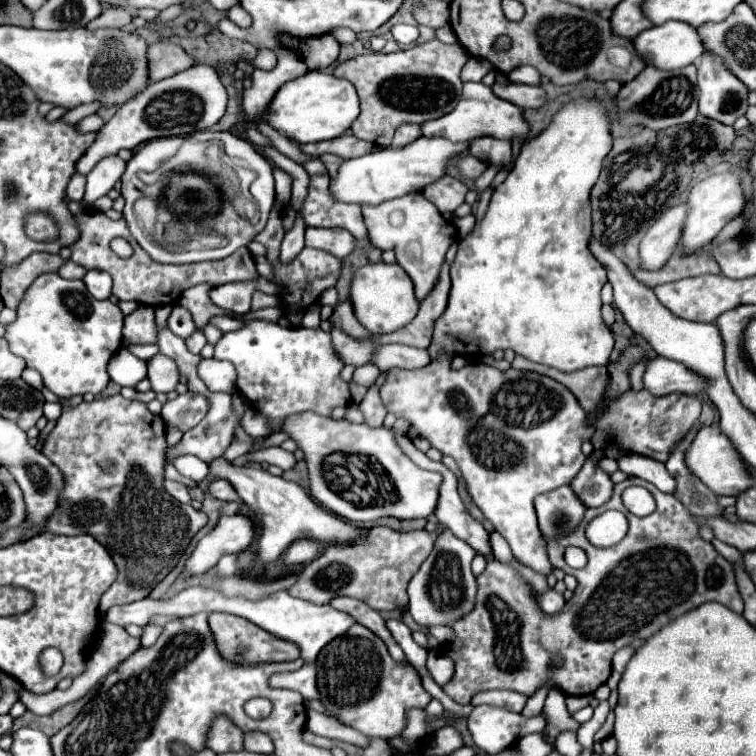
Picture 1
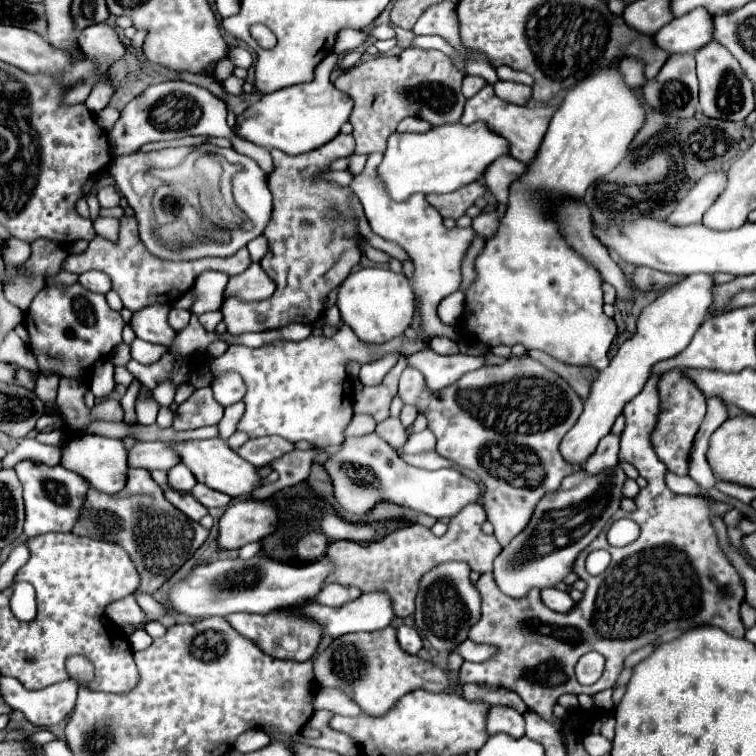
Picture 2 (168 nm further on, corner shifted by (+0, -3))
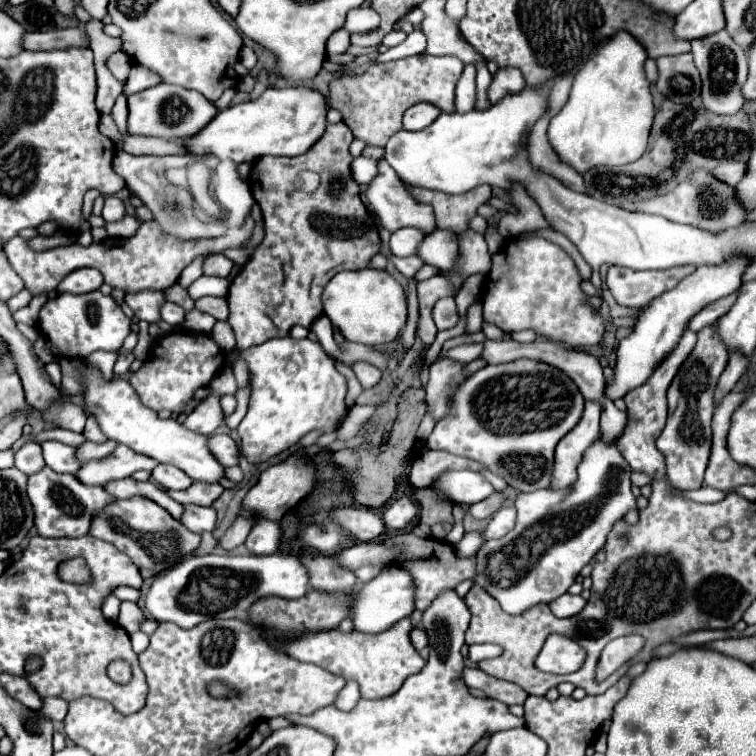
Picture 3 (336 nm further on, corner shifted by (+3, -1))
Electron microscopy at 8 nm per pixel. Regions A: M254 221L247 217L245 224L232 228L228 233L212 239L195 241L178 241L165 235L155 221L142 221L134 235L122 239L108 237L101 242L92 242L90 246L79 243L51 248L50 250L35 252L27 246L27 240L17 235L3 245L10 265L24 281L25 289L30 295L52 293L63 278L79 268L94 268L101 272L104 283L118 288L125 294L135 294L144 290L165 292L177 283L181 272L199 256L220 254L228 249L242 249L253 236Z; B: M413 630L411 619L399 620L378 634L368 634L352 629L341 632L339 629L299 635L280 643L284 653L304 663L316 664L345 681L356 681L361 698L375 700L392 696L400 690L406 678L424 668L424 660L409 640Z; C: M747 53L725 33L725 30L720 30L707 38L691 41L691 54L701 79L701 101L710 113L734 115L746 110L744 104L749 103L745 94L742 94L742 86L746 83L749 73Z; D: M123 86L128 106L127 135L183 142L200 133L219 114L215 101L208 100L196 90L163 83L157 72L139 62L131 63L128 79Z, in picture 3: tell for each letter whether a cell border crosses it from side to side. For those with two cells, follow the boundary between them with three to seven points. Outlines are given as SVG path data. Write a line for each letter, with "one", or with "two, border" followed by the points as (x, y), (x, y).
A: one
B: one
C: one
D: two, border (162, 83), (153, 84), (140, 91), (132, 92), (127, 97)

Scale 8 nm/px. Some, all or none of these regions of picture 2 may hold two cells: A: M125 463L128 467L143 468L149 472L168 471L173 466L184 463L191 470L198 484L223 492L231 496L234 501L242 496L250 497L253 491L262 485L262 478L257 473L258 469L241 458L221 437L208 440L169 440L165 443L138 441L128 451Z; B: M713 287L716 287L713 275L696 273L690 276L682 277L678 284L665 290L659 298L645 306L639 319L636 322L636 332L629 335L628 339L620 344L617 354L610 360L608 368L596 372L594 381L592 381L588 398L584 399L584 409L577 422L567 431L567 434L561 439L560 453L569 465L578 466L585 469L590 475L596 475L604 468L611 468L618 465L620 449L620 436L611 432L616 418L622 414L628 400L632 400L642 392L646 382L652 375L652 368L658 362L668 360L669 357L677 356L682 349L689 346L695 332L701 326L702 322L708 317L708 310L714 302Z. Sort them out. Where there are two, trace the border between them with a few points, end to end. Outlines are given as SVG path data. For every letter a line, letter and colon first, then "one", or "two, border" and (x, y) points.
A: two, border (165, 443), (178, 456), (180, 462)
B: two, border (610, 432), (598, 442), (595, 451), (585, 461), (583, 467)

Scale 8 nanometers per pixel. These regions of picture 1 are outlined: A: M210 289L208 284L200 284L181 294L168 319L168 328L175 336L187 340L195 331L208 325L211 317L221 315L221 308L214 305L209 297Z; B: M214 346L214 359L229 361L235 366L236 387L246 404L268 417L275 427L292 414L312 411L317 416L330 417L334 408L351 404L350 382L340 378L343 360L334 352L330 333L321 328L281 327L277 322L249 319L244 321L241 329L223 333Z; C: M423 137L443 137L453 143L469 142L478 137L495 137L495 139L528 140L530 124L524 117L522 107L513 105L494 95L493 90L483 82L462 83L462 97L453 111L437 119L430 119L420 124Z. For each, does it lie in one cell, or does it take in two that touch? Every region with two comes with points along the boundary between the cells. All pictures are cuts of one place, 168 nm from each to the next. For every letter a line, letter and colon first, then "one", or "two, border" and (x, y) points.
A: two, border (178, 304), (180, 303), (191, 313), (192, 321), (198, 329)
B: one
C: one

